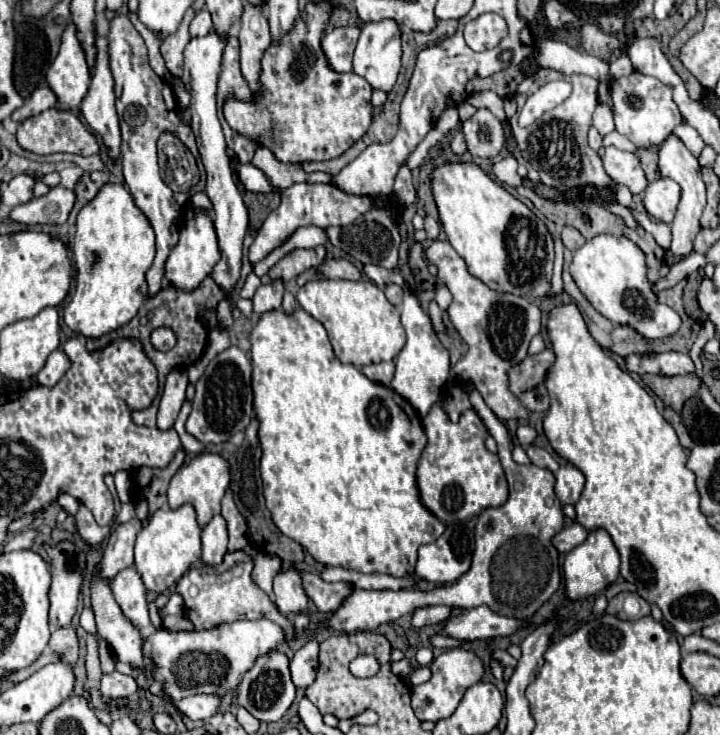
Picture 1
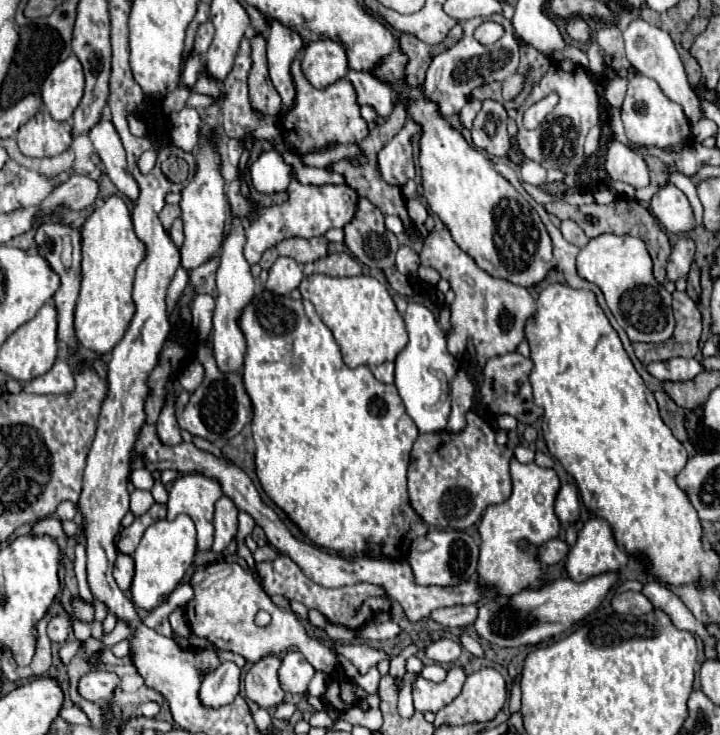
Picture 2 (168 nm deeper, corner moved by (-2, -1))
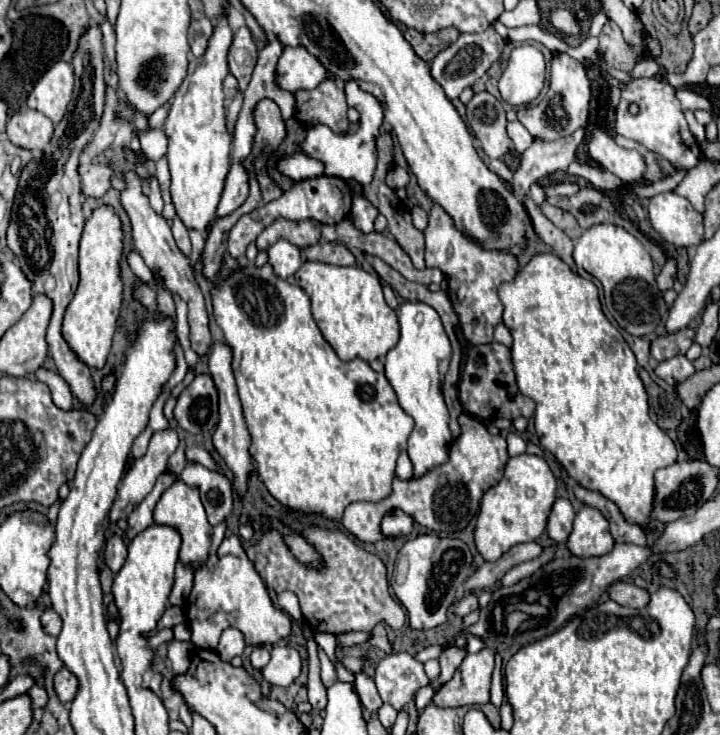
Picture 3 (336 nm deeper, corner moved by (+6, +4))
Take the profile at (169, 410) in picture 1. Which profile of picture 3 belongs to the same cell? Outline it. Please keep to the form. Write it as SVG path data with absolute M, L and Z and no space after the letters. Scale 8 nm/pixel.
M171 426L151 436L147 454L141 460L137 460L137 464L131 466L131 470L123 476L119 484L117 500L109 514L111 522L117 522L119 518L127 518L131 510L137 504L141 504L141 500L151 492L157 476L165 472L167 460L177 450L177 444L179 444L179 434Z

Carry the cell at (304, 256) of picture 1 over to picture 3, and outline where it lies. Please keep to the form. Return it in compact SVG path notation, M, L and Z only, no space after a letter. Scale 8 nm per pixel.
M275 220L257 236L257 250L267 250L277 240L287 240L297 248L313 246L321 240L321 224L315 220L291 222L291 220Z

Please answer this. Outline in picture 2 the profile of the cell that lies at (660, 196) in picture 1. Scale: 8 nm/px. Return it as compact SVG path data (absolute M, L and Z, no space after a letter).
M667 183L651 199L651 209L667 233L687 235L697 227L693 209L691 209L685 193L679 191L673 183Z

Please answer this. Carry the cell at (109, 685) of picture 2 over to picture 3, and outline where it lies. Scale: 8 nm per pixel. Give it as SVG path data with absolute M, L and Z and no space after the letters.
M61 668L59 674L55 676L55 692L63 704L71 702L79 690L79 680L75 674L71 674L67 668Z

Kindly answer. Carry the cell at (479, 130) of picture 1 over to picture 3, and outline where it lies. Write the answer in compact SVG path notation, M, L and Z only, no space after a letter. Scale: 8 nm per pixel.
M479 92L471 98L467 104L467 124L489 158L503 158L511 148L511 140L505 132L505 110L489 92Z

